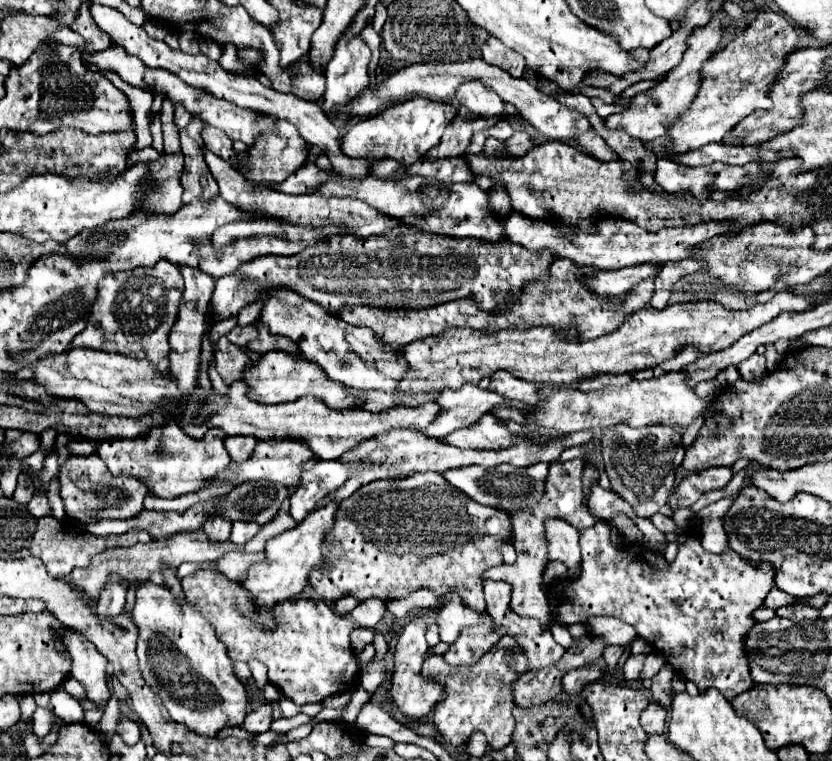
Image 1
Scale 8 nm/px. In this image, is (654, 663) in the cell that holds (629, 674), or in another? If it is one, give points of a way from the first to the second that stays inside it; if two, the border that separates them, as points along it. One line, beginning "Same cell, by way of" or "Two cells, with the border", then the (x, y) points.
Two cells, with the border (639, 681), (639, 676), (641, 674), (641, 670), (643, 669), (645, 658), (647, 658), (648, 655)

